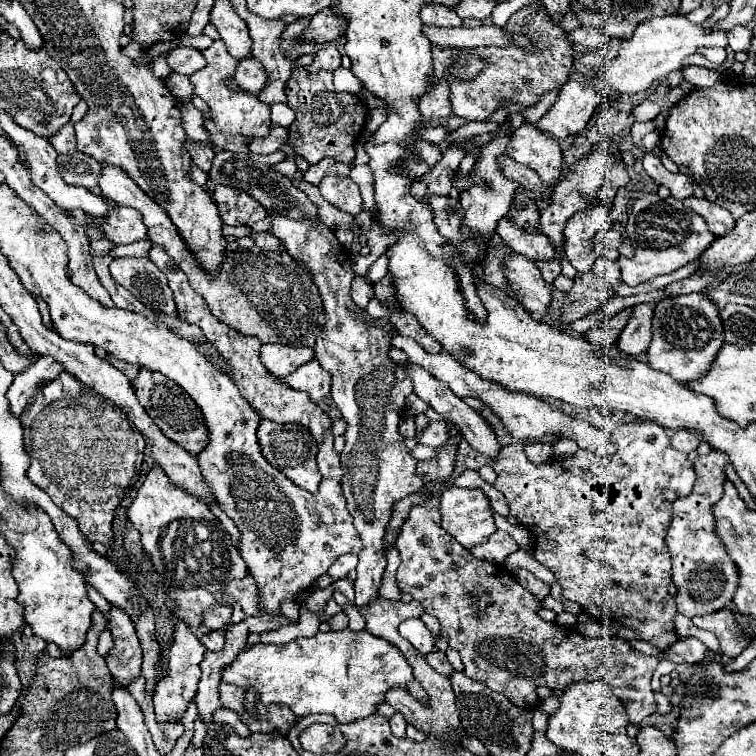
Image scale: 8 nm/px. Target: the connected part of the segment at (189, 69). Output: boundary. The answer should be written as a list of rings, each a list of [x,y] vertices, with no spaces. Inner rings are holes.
[[[177,46],[177,48],[171,48],[167,54],[165,54],[165,60],[171,68],[171,72],[177,72],[177,74],[193,74],[197,70],[201,70],[205,66],[205,58],[199,50],[195,48],[187,48],[187,46]]]

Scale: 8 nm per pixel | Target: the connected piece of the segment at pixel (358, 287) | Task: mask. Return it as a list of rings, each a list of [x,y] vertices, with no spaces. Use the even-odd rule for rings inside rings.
[[[355,276],[353,282],[351,282],[351,298],[353,298],[353,302],[359,308],[365,308],[369,304],[371,296],[373,296],[373,288],[361,276]]]

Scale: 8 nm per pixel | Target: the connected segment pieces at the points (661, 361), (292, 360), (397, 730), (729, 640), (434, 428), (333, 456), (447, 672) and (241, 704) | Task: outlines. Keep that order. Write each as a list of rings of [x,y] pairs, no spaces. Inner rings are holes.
[[[685,294],[669,296],[655,306],[653,314],[653,338],[647,350],[649,366],[661,372],[667,372],[677,382],[691,382],[701,378],[709,370],[713,356],[723,344],[723,326],[719,310],[713,300],[705,294]]]
[[[263,344],[261,350],[261,364],[273,374],[275,378],[285,378],[305,362],[313,358],[313,350],[305,348],[291,348],[291,346],[277,346],[277,344]]]
[[[397,712],[389,722],[391,722],[391,732],[393,732],[393,736],[397,736],[397,738],[405,738],[407,722],[405,722],[403,714],[399,714],[399,712]]]
[[[727,608],[717,610],[703,618],[693,618],[693,624],[697,628],[713,632],[719,638],[725,656],[729,656],[729,658],[739,656],[751,642],[751,638],[747,638],[749,632],[739,626],[739,622],[735,620],[735,614]]]
[[[443,420],[441,422],[429,422],[423,432],[417,432],[415,434],[415,440],[419,444],[433,446],[433,448],[443,446],[445,444],[445,438],[447,438],[447,426],[445,426]]]
[[[325,432],[323,442],[318,445],[317,465],[319,472],[325,478],[341,478],[341,466],[339,466],[339,454],[333,452],[333,444],[329,444],[329,434]]]
[[[431,652],[431,654],[427,654],[425,658],[427,658],[427,662],[429,662],[429,664],[439,672],[439,674],[451,678],[453,668],[451,668],[451,664],[447,662],[447,656],[445,656],[443,652]]]
[[[219,682],[219,698],[221,704],[233,712],[237,712],[239,716],[245,716],[245,688],[235,686],[235,684],[227,684],[227,682]]]

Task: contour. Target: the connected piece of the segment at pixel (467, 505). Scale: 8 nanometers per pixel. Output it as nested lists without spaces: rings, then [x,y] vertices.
[[[449,486],[441,494],[439,512],[441,528],[467,550],[485,542],[497,530],[493,510],[483,490]]]

